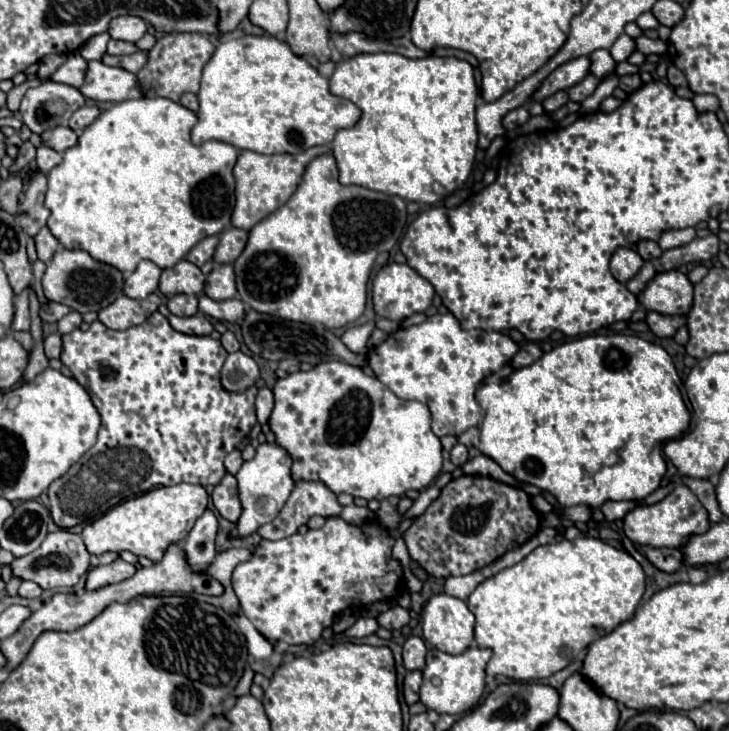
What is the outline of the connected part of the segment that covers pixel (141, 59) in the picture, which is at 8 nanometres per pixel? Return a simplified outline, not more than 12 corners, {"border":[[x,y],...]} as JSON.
{"border":[[146,52],[118,56],[118,66],[138,72],[146,62]]}

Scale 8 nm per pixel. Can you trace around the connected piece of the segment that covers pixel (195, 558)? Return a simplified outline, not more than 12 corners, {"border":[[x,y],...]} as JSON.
{"border":[[206,510],[184,542],[192,570],[216,556],[216,516]]}

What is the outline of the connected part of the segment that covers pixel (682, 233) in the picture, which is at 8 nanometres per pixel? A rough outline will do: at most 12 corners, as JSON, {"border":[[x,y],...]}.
{"border":[[694,228],[668,230],[660,236],[662,250],[678,248],[692,242]]}

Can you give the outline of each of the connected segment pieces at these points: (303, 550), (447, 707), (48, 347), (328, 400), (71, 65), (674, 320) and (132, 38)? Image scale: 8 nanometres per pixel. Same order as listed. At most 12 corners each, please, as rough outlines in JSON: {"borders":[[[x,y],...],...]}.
{"borders":[[[328,518],[260,540],[234,592],[268,638],[316,644],[396,600],[392,536]],[[430,648],[420,702],[438,714],[472,710],[492,650]],[[50,334],[44,338],[46,358],[60,358],[62,336]],[[346,362],[274,384],[294,482],[364,500],[424,490],[422,402]],[[74,52],[50,76],[80,88],[84,82],[86,60]],[[646,314],[646,324],[660,336],[672,336],[686,324],[684,316]],[[118,16],[108,34],[114,40],[138,42],[148,30],[140,16]]]}

